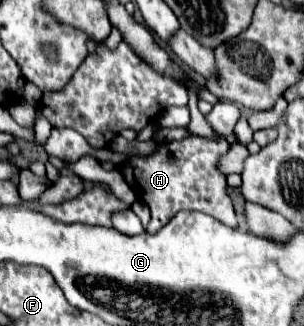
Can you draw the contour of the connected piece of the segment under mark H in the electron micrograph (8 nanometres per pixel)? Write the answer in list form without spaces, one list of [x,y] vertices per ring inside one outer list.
[[[190,136],[180,142],[160,144],[158,150],[148,158],[132,158],[124,164],[122,174],[130,182],[134,194],[148,204],[152,212],[152,220],[148,224],[148,232],[158,232],[170,218],[180,210],[198,210],[226,226],[236,228],[236,214],[232,208],[232,200],[226,194],[226,176],[216,168],[222,154],[228,150],[228,140],[224,136],[212,140],[202,136]]]

